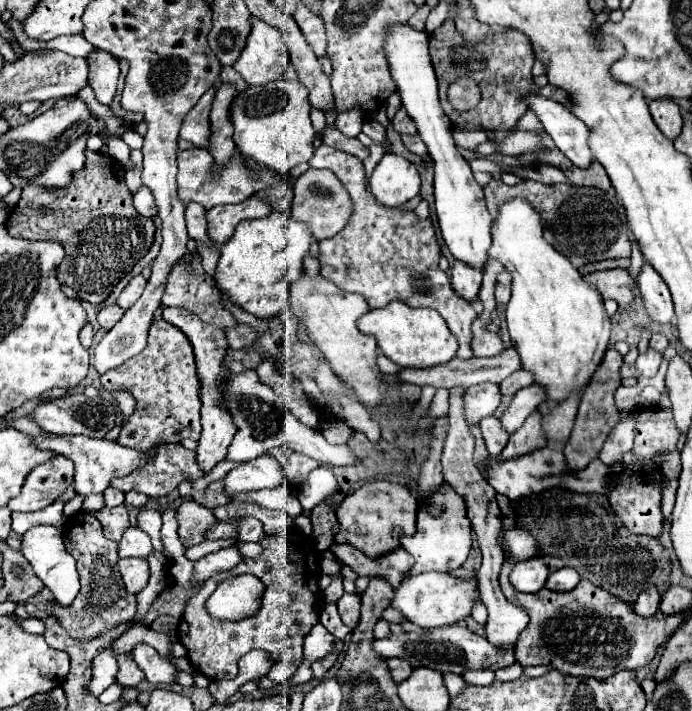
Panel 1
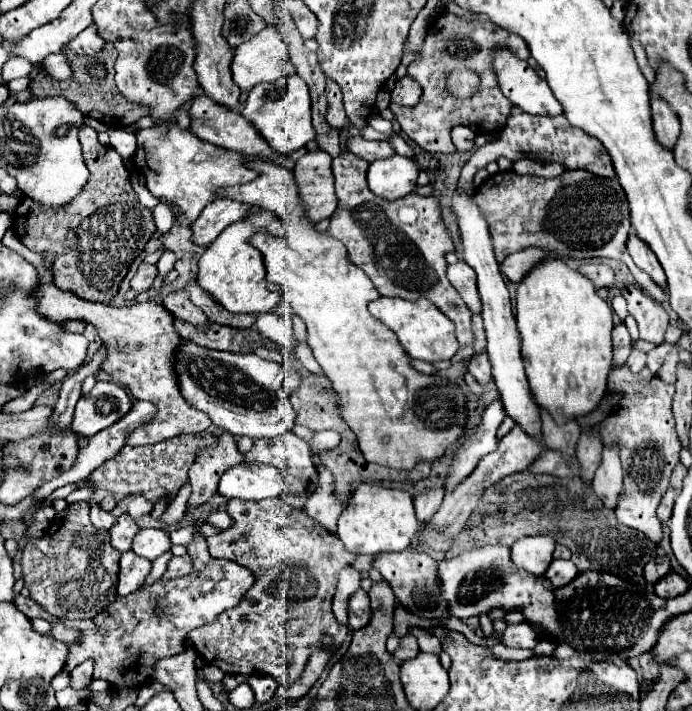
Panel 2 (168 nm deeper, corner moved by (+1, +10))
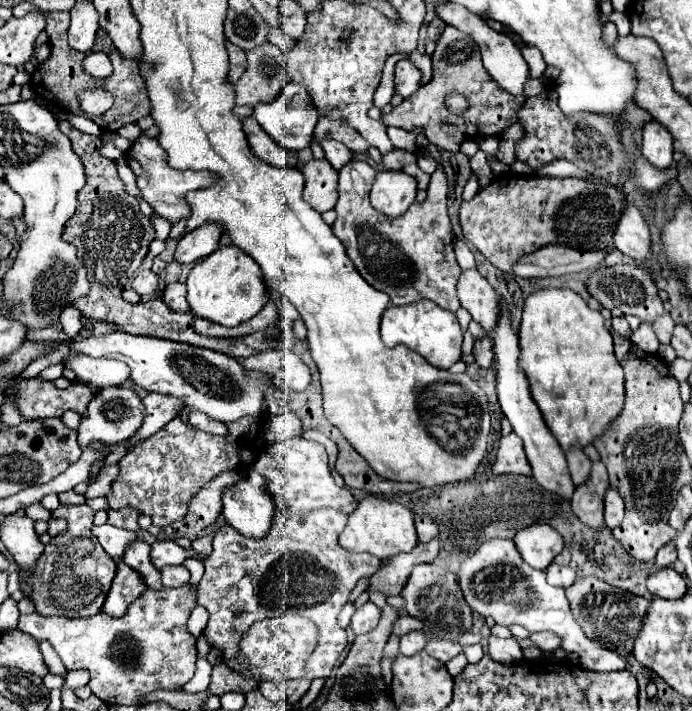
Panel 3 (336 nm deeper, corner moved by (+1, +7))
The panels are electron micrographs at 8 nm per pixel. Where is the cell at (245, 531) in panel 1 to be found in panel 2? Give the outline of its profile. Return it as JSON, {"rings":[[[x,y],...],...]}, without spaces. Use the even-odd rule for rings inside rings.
{"rings":[[[217,511],[217,513],[213,513],[213,515],[207,517],[207,523],[215,525],[219,529],[229,529],[233,525],[233,519],[231,519],[231,515],[227,511]]]}

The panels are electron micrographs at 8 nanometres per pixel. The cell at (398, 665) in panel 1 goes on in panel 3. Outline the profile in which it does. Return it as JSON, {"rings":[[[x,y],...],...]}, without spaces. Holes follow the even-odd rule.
{"rings":[[[413,630],[413,632],[405,634],[405,636],[401,636],[401,648],[399,648],[399,652],[411,656],[411,654],[423,650],[425,644],[427,644],[427,640],[425,640],[423,630]]]}

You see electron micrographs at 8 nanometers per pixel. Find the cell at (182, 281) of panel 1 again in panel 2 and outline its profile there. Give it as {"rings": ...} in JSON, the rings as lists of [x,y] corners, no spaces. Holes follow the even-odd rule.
{"rings":[[[189,281],[183,289],[189,295],[191,303],[195,303],[213,323],[229,325],[229,327],[237,327],[237,329],[247,329],[255,323],[255,315],[241,315],[241,313],[231,313],[231,311],[223,309],[215,299],[211,299],[211,295],[207,295],[197,285],[197,281]]]}

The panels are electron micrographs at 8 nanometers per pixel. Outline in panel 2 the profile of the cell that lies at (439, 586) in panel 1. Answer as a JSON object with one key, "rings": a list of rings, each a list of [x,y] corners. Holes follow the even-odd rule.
{"rings":[[[485,545],[461,553],[453,559],[445,559],[439,563],[437,577],[443,583],[447,609],[453,617],[467,619],[471,615],[487,613],[493,607],[501,607],[505,611],[521,609],[529,623],[543,625],[547,631],[559,637],[559,625],[555,625],[553,585],[545,577],[535,577],[533,573],[525,573],[525,581],[523,581],[523,571],[515,569],[515,565],[511,563],[509,547]]]}

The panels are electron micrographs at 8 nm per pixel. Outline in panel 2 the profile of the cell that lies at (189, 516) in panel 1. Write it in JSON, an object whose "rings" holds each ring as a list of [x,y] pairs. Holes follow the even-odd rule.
{"rings":[[[193,521],[193,541],[187,545],[187,553],[195,561],[195,573],[169,583],[159,581],[127,597],[119,597],[107,607],[107,617],[103,613],[95,617],[101,631],[83,631],[83,639],[69,649],[65,669],[71,671],[85,659],[95,659],[95,679],[109,681],[111,689],[143,685],[149,681],[155,661],[185,649],[183,641],[189,629],[213,623],[223,611],[241,603],[243,595],[255,585],[255,575],[235,561],[209,557],[207,537],[199,531],[203,523]]]}

